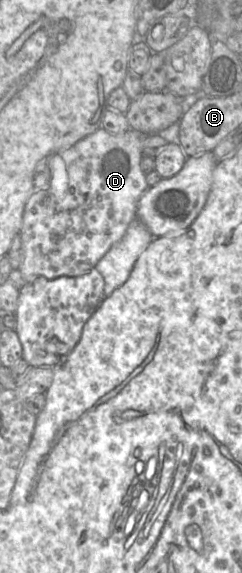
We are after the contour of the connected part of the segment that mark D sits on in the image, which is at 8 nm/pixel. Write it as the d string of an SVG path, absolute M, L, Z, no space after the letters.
M99 128L47 158L49 183L38 192L31 191L21 219L22 284L37 278L81 276L123 237L137 217L138 202L149 187L140 164L146 137L133 129L111 134Z

